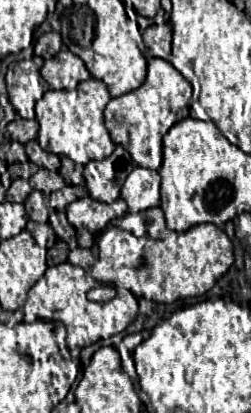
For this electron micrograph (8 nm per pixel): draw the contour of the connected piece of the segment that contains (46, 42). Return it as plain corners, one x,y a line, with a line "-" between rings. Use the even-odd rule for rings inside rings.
50,31
50,33
44,33
44,35
36,41
34,53
36,53
38,57
42,57
42,59
50,59
50,57
54,57
54,55
60,51
60,47
62,47
62,37
60,37
60,33

